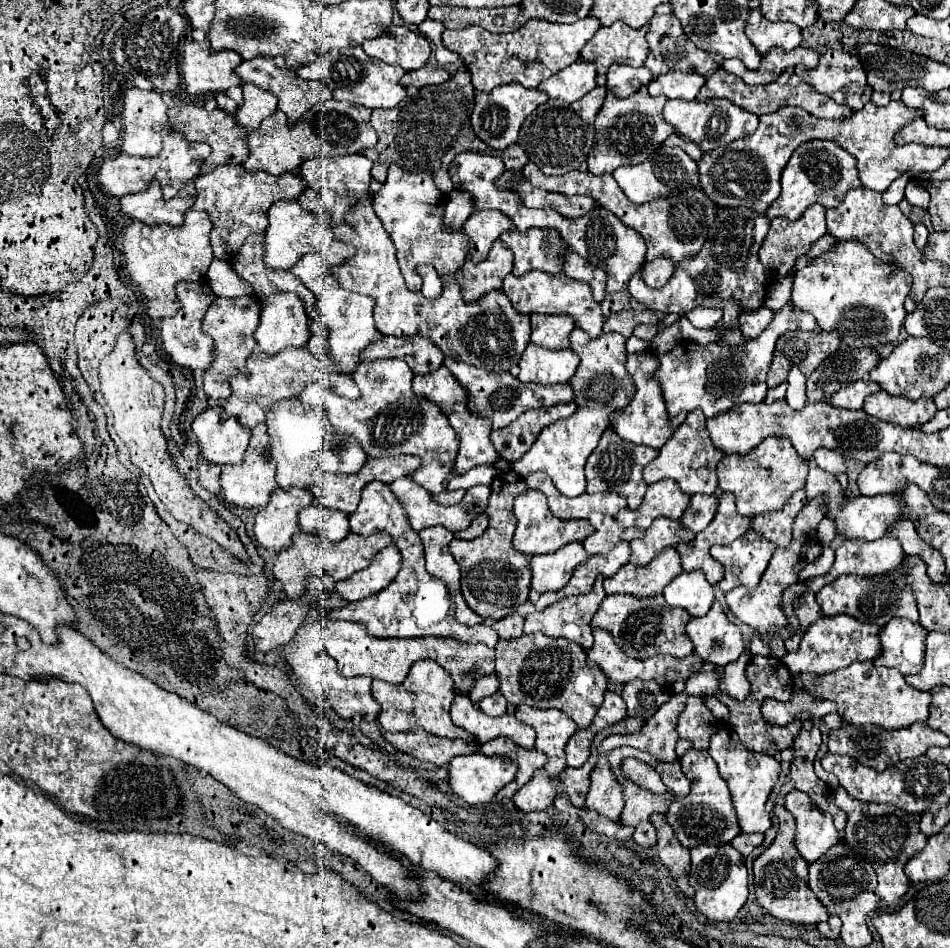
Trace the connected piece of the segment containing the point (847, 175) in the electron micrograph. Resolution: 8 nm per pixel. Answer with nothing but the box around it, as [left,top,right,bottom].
[765,140,863,220]

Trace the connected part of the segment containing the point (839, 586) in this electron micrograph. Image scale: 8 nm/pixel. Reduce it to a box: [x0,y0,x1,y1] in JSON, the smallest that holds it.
[817,568,919,626]

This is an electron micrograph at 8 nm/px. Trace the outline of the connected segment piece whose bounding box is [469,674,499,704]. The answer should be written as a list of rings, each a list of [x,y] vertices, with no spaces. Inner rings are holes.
[[[495,674],[485,676],[485,678],[479,678],[479,680],[475,682],[473,690],[469,692],[471,702],[475,702],[475,704],[477,704],[477,702],[479,702],[479,700],[483,700],[485,696],[495,694],[495,692],[497,692],[497,686],[499,686],[499,680],[497,680],[497,676],[495,676]]]

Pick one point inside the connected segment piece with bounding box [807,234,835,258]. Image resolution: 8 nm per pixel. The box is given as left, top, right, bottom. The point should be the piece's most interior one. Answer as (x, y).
(823, 244)

